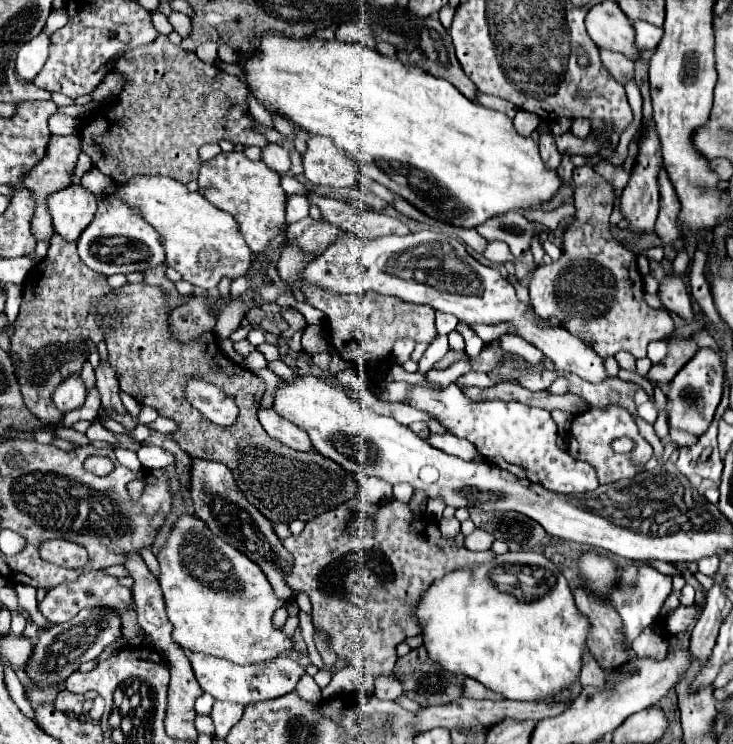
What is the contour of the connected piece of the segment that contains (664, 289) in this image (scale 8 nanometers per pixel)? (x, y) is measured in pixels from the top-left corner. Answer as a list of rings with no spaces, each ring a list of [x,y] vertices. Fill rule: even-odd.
[[[674,274],[664,276],[660,282],[660,288],[658,288],[658,296],[660,296],[662,306],[668,312],[676,312],[678,316],[682,316],[688,322],[694,318],[690,294],[688,294],[686,282],[680,276],[674,276]]]

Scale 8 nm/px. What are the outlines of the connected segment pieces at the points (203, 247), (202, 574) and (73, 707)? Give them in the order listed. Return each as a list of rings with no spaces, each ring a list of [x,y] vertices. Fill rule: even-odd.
[[[134,176],[128,184],[118,186],[114,196],[138,208],[146,222],[160,232],[166,250],[166,266],[180,272],[192,286],[212,290],[222,278],[236,280],[248,274],[252,254],[240,234],[238,222],[210,204],[200,192],[190,192],[184,184],[164,176]]]
[[[182,516],[182,520],[178,520],[166,546],[158,554],[158,562],[162,570],[160,588],[166,600],[166,614],[174,626],[172,638],[182,648],[216,658],[226,658],[240,666],[270,662],[292,648],[292,638],[288,638],[280,628],[274,628],[272,624],[274,610],[282,606],[282,602],[278,604],[278,598],[260,566],[234,550],[222,538],[214,536],[210,528],[196,516]]]
[[[60,692],[58,702],[56,702],[58,710],[74,712],[74,714],[82,714],[82,704],[84,704],[82,694],[68,694],[68,692]]]

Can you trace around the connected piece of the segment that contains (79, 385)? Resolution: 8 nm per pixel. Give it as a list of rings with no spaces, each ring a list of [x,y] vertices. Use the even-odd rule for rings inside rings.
[[[80,372],[70,374],[70,378],[64,378],[60,386],[54,392],[54,404],[60,412],[70,412],[74,408],[80,408],[86,398],[86,386],[82,382]]]

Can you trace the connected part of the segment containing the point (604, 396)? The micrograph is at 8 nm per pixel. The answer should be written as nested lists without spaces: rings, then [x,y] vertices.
[[[558,372],[558,376],[566,376],[570,380],[570,384],[572,384],[570,392],[586,398],[594,408],[608,408],[608,406],[612,406],[614,402],[610,400],[610,392],[614,390],[614,392],[618,392],[622,396],[622,408],[628,410],[632,416],[638,414],[634,402],[630,402],[630,392],[636,390],[638,386],[634,386],[630,382],[622,382],[620,378],[608,378],[608,380],[600,382],[600,384],[590,384],[590,382],[582,380],[582,378],[574,376],[574,374]]]

